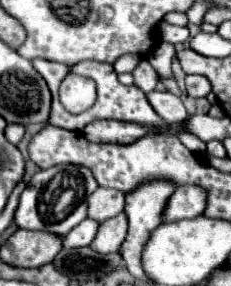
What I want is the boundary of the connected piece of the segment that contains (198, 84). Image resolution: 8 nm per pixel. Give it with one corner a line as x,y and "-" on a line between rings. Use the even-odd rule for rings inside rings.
186,76
186,92
188,92
188,96
202,98
210,90
212,90
210,88
210,82
204,76

